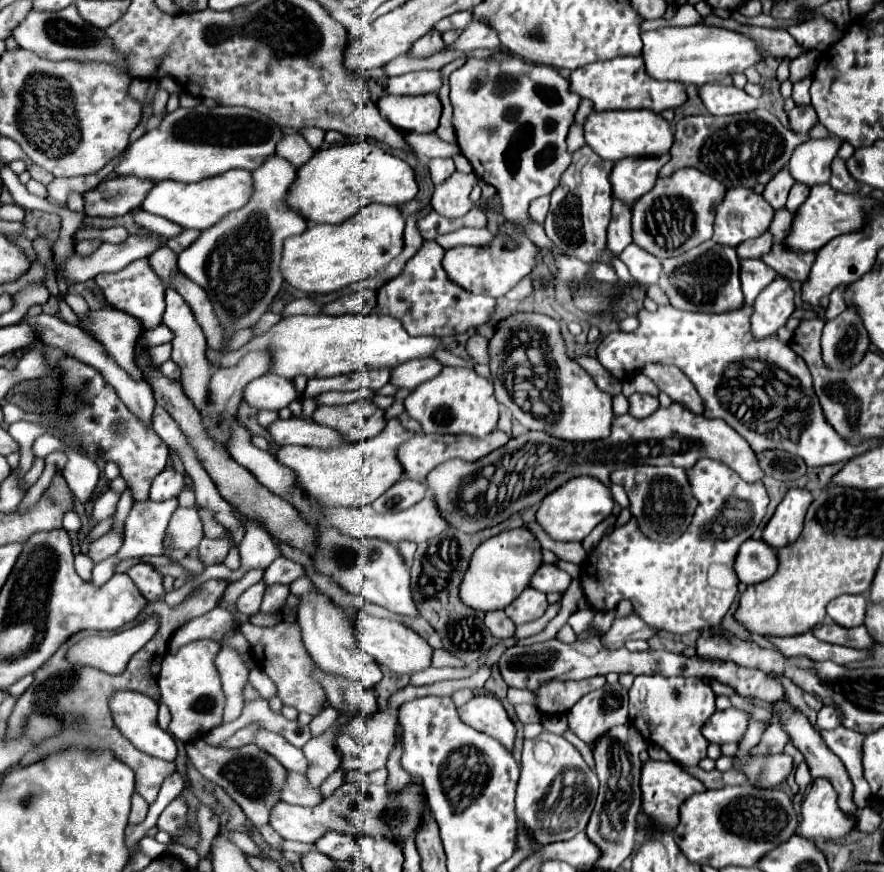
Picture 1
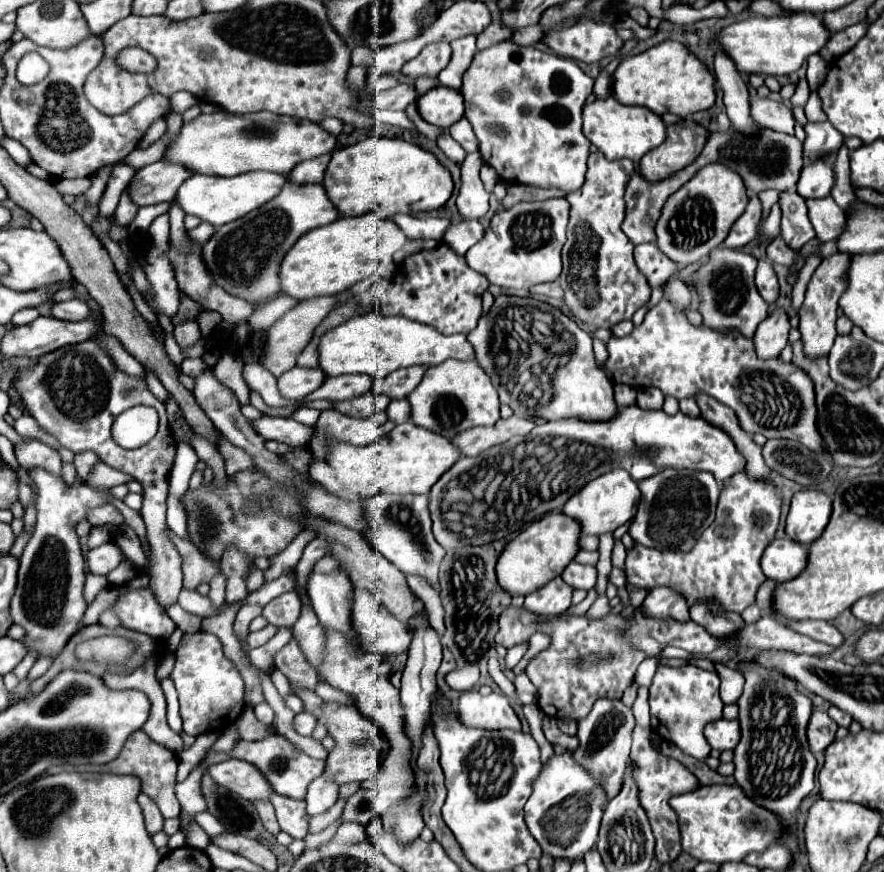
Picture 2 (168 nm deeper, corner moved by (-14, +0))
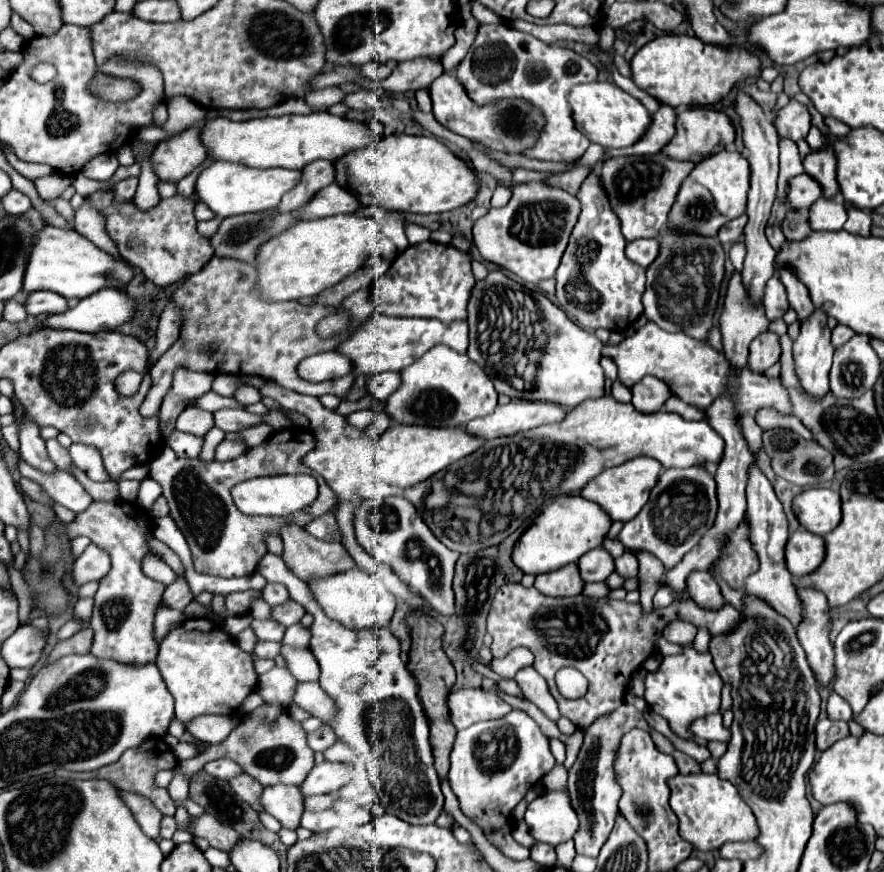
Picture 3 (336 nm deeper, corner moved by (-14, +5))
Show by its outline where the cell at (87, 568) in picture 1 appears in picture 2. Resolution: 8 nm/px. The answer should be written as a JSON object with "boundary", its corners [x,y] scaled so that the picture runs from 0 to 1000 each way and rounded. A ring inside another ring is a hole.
{"boundary":[[[100,657],[100,662],[97,662],[97,689],[102,692],[102,689],[109,685],[109,680],[111,680],[115,673],[120,673],[120,671],[122,671],[122,666],[120,666],[118,659],[111,662],[111,659]]]}

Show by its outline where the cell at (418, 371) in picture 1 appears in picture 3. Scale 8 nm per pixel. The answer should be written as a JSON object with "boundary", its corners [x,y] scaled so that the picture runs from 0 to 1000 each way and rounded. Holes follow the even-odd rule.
{"boundary":[[[432,427],[416,436],[416,450],[423,454],[425,461],[434,461],[439,452],[443,452],[446,445],[450,445],[450,440],[452,440],[450,427]]]}

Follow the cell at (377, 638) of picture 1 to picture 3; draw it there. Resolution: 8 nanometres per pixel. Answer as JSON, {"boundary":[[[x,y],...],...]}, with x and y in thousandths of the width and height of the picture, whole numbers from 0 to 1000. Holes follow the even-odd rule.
{"boundary":[[[407,651],[382,656],[378,661],[355,663],[353,667],[348,667],[348,674],[351,674],[355,688],[362,693],[362,697],[369,702],[369,706],[376,711],[382,711],[391,720],[407,722],[407,720],[437,718],[448,697],[448,686],[434,672],[434,667],[421,663],[416,656],[412,656]]]}

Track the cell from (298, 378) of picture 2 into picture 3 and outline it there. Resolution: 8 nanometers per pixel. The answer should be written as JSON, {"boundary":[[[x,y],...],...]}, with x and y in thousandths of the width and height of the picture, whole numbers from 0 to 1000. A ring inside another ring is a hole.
{"boundary":[[[376,401],[344,411],[337,417],[337,429],[351,438],[367,438],[391,429],[400,429],[400,420],[394,408]]]}

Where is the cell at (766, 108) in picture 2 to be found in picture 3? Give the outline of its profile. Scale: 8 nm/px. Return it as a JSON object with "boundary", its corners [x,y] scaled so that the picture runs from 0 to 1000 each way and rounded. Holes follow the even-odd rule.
{"boundary":[[[896,112],[885,126],[880,126],[878,149],[880,149],[882,158],[907,161],[914,154],[916,144],[919,144],[916,142],[916,128],[914,128],[912,119]]]}

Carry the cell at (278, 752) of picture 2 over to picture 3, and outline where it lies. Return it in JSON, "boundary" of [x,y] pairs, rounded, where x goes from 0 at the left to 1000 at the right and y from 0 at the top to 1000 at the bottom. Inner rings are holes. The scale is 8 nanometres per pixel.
{"boundary":[[[299,805],[294,812],[278,819],[278,823],[267,830],[253,851],[235,856],[233,862],[204,874],[204,878],[210,892],[215,892],[219,885],[229,883],[233,874],[247,869],[265,872],[278,888],[290,892],[299,903],[310,899],[333,899],[338,903],[348,890],[351,881],[355,881],[355,862],[346,851],[344,835],[326,819],[326,812],[314,805]]]}

